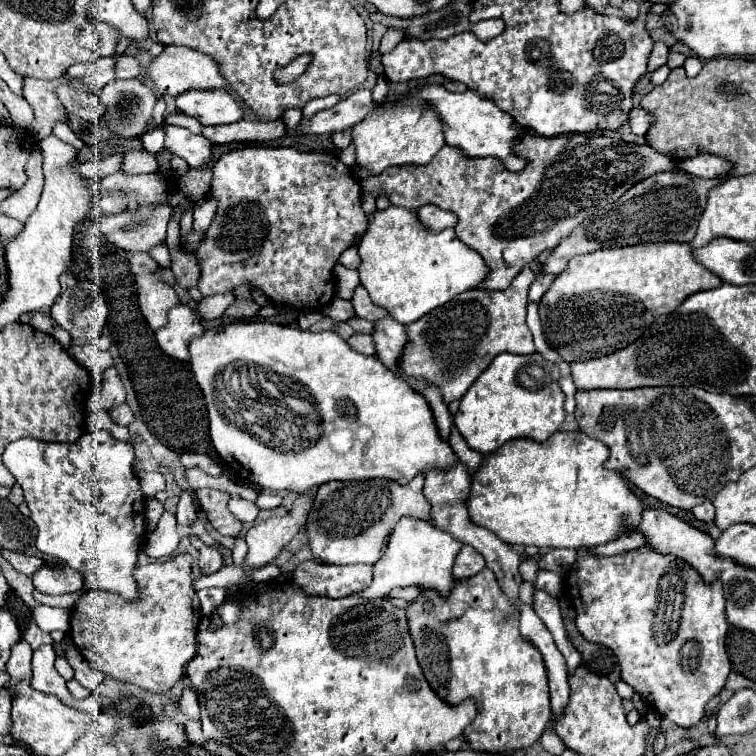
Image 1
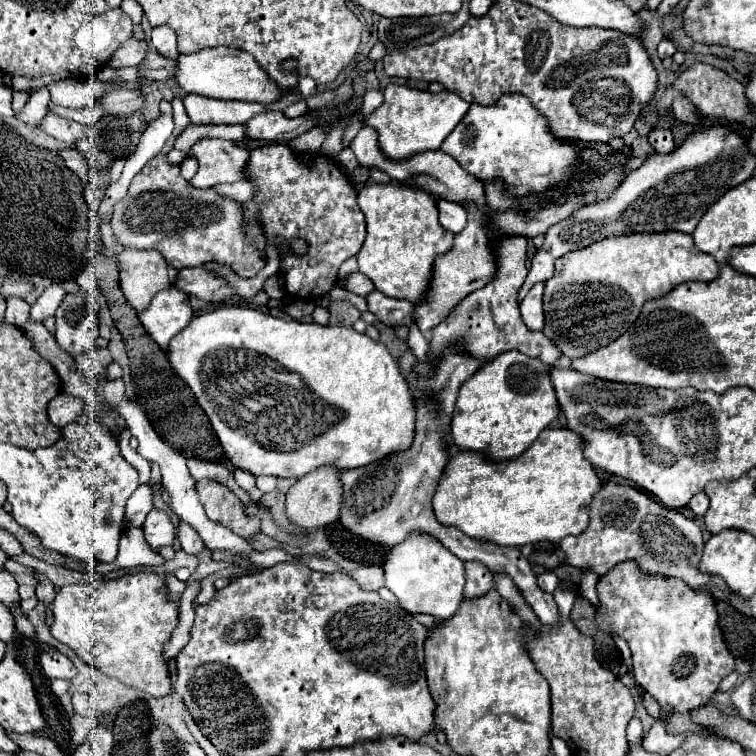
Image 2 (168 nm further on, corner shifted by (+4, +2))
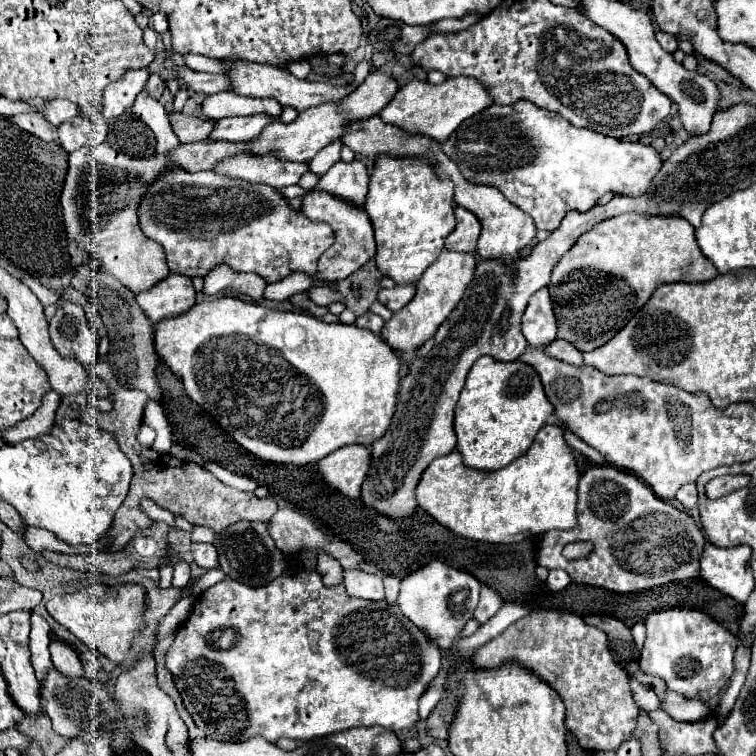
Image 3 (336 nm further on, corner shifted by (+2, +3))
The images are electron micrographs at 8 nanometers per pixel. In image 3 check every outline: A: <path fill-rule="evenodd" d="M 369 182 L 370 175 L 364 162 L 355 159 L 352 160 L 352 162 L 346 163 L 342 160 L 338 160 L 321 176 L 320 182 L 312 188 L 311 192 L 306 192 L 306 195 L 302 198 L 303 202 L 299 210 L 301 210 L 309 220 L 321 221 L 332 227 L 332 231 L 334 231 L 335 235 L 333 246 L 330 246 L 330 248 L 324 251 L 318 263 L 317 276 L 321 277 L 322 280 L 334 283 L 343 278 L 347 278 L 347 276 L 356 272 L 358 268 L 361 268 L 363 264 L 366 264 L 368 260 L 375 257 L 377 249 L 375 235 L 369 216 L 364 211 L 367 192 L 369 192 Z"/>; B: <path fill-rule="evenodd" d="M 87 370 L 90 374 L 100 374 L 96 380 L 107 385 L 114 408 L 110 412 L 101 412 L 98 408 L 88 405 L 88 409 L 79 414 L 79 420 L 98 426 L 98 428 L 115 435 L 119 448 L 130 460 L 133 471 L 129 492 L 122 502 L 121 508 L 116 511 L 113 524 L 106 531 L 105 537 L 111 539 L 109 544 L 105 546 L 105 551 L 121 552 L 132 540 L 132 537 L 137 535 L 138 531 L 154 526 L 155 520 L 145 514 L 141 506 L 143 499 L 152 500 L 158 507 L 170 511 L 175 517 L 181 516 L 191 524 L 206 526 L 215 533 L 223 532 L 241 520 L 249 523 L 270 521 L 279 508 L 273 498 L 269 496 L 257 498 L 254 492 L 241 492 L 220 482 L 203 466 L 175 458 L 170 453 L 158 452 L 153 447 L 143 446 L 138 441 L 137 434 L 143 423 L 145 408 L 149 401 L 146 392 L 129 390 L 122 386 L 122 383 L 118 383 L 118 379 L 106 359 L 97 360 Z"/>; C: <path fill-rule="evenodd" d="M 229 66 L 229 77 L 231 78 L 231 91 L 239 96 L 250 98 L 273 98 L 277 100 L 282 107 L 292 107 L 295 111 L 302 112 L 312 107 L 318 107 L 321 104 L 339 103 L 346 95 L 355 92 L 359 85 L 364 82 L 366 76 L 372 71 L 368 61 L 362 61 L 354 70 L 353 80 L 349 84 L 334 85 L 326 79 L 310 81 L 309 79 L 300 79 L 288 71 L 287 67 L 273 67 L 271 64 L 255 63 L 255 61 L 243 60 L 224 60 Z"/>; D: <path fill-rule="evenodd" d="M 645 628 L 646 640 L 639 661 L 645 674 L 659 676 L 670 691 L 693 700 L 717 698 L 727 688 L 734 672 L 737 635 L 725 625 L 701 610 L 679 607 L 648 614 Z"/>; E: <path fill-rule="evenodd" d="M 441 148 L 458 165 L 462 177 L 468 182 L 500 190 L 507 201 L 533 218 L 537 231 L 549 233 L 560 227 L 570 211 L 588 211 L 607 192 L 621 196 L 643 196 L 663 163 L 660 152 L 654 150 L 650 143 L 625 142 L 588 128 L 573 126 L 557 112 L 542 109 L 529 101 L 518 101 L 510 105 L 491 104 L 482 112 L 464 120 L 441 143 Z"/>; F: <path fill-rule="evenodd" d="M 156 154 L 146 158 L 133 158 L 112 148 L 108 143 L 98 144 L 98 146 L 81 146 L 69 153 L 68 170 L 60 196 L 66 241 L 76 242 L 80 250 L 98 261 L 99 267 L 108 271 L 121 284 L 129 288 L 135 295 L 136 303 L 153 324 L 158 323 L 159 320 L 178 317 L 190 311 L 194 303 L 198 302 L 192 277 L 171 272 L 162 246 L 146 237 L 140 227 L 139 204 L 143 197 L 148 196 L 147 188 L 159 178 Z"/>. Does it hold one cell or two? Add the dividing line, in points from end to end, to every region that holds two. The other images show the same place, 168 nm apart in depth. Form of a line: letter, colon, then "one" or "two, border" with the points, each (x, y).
A: two, border (311, 191), (328, 191), (363, 210)
B: one
C: one
D: one
E: one
F: two, border (170, 271), (163, 279), (135, 295)

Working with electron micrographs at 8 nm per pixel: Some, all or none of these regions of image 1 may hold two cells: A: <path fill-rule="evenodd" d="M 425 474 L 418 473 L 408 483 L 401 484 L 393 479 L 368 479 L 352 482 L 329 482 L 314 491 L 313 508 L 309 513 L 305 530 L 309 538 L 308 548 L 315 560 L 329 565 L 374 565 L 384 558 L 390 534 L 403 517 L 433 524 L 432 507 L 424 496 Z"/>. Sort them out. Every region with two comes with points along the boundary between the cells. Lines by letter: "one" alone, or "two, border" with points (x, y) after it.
A: one

